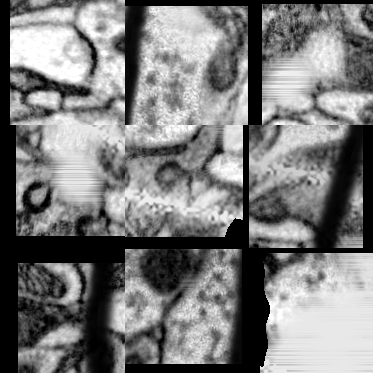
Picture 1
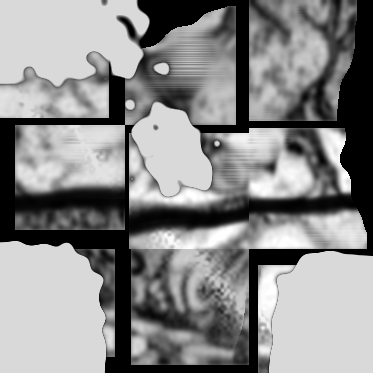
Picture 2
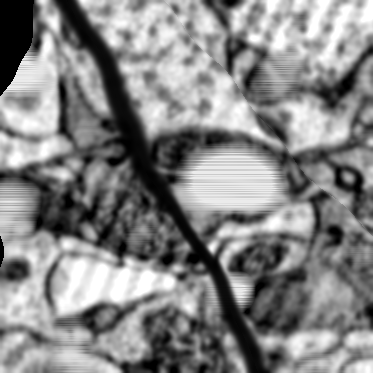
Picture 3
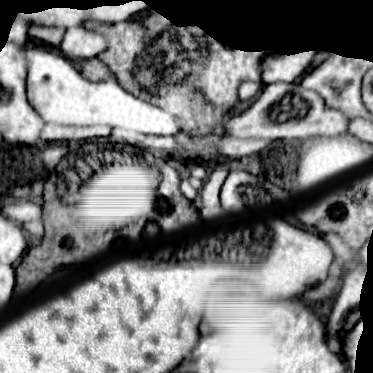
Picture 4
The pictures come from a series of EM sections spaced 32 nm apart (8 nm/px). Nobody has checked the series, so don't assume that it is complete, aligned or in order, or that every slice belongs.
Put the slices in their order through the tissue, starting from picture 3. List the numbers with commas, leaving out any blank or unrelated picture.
3, 1, 4, 2

